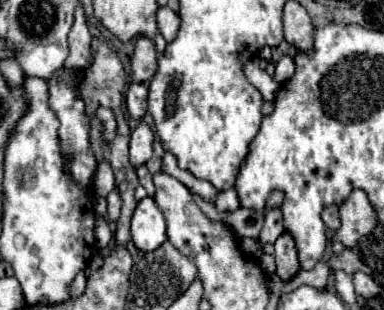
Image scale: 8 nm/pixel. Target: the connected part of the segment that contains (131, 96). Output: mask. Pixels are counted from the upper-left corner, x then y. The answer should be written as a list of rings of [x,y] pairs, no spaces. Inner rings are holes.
[[[132,83],[126,93],[126,107],[130,117],[142,119],[148,111],[148,87],[146,83]]]

